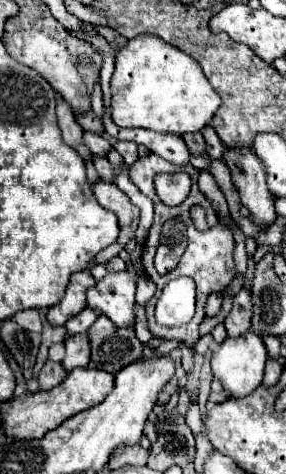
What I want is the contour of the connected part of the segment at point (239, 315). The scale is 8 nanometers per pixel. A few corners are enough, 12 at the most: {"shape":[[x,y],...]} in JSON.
{"shape":[[251,289],[233,297],[225,319],[229,337],[249,331],[253,317]]}

